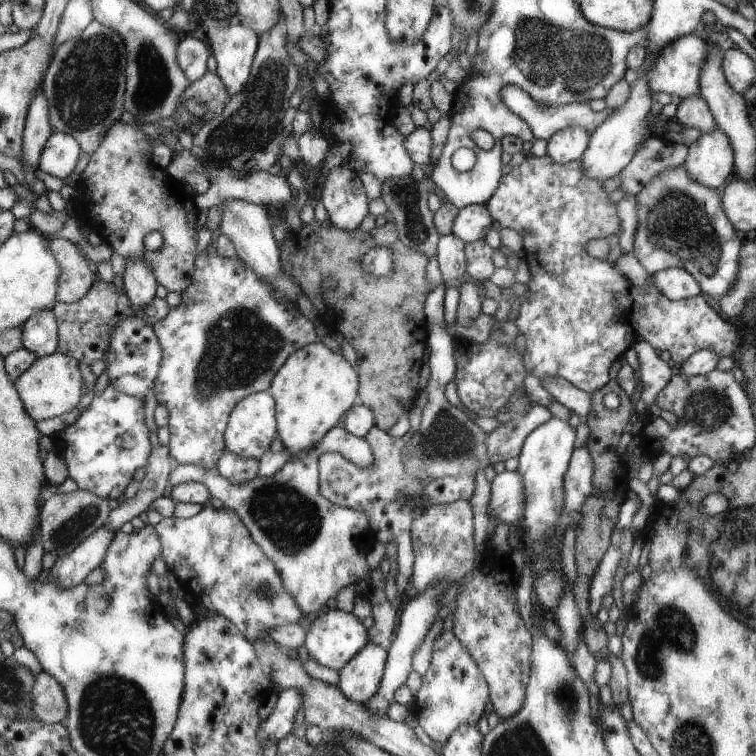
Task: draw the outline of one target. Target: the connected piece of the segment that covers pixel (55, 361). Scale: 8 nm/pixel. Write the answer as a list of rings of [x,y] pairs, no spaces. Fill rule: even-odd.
[[[54,352],[37,358],[36,362],[16,380],[15,387],[19,391],[20,398],[23,399],[27,413],[39,421],[55,418],[76,408],[76,404],[82,398],[80,384],[82,384],[82,378],[76,366],[76,359],[70,358],[68,354]]]

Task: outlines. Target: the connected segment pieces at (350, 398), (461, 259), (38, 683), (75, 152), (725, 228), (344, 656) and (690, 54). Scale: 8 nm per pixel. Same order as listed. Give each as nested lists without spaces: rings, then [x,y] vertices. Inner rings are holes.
[[[313,342],[303,349],[296,350],[296,354],[292,354],[287,364],[279,370],[268,390],[276,399],[276,428],[284,449],[288,450],[290,455],[315,449],[340,422],[344,412],[354,404],[356,390],[358,390],[358,374],[354,372],[352,364],[344,358],[344,355],[334,352],[323,342]]]
[[[454,233],[441,235],[437,244],[436,258],[445,284],[467,272],[465,242]]]
[[[41,671],[35,676],[32,688],[34,714],[48,724],[64,723],[68,714],[66,693],[62,685],[51,674]]]
[[[56,131],[47,142],[38,169],[64,180],[80,156],[79,141],[74,136]]]
[[[683,163],[674,170],[664,170],[658,178],[648,182],[636,194],[636,198],[638,198],[638,229],[633,242],[633,254],[650,276],[670,267],[683,268],[696,279],[704,294],[714,298],[723,298],[728,290],[734,288],[742,257],[742,234],[734,230],[735,224],[724,214],[716,189],[696,182]]]
[[[329,609],[326,614],[318,615],[307,631],[304,645],[308,650],[309,658],[332,670],[342,669],[364,646],[369,644],[368,630],[362,624],[362,620],[357,618],[354,613],[347,613],[343,610]]]
[[[693,33],[676,38],[668,46],[664,46],[662,54],[648,70],[648,84],[652,93],[668,92],[670,96],[678,96],[681,100],[688,96],[701,96],[700,81],[702,80],[703,64],[710,56],[707,41],[696,37]]]

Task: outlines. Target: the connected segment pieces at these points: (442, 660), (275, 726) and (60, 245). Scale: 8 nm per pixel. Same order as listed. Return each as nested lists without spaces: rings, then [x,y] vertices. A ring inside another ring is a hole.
[[[443,631],[435,638],[432,660],[422,686],[415,695],[414,715],[424,732],[432,740],[431,746],[438,750],[459,726],[476,726],[488,702],[488,686],[484,674],[466,647],[456,638],[453,631]]]
[[[288,687],[279,693],[275,709],[259,728],[260,742],[264,742],[264,748],[267,741],[277,745],[293,731],[294,716],[304,704],[304,695],[298,688]]]
[[[50,238],[48,242],[63,268],[57,294],[59,303],[80,300],[93,284],[95,271],[91,262],[70,240]]]

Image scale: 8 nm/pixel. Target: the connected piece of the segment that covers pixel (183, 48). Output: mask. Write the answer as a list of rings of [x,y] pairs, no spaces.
[[[183,34],[179,44],[179,65],[191,82],[202,78],[208,72],[206,62],[210,58],[210,50],[200,39]]]

